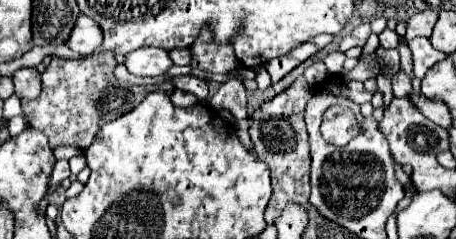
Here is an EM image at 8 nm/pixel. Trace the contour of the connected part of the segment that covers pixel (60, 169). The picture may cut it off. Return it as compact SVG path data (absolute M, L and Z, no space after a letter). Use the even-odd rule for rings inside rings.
M65 159L57 160L52 171L50 185L47 193L54 192L61 184L64 178L70 177L69 163Z

